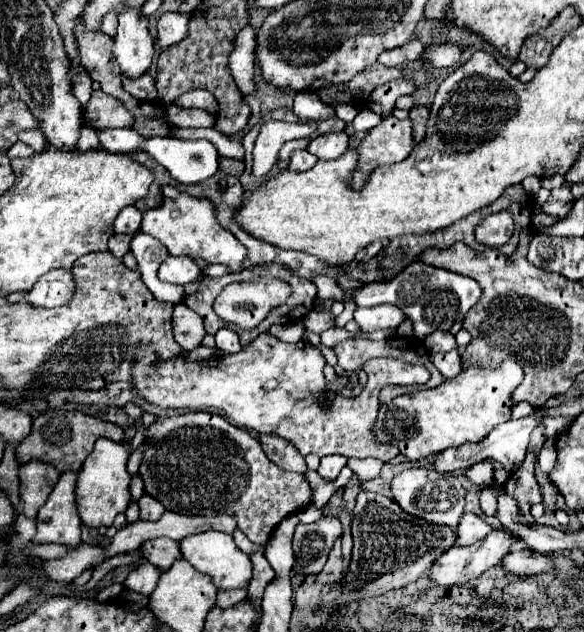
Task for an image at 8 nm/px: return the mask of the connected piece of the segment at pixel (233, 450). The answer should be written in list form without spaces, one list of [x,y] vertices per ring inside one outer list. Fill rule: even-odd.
[[[184,413],[184,415],[178,415],[178,417],[166,417],[166,419],[158,419],[154,421],[148,429],[146,429],[146,451],[142,455],[142,463],[140,463],[140,477],[144,479],[144,491],[150,493],[156,501],[160,501],[166,511],[174,511],[174,513],[180,513],[180,515],[222,515],[222,513],[232,513],[236,515],[236,521],[238,521],[238,529],[254,543],[254,545],[266,545],[276,529],[276,525],[286,519],[288,515],[294,515],[302,509],[306,509],[312,501],[312,489],[308,485],[308,481],[300,475],[300,473],[290,473],[290,471],[284,471],[280,467],[276,467],[262,451],[260,447],[260,441],[254,439],[250,435],[250,431],[246,429],[240,429],[240,427],[234,427],[230,425],[224,417],[220,415],[212,415],[212,413]]]

